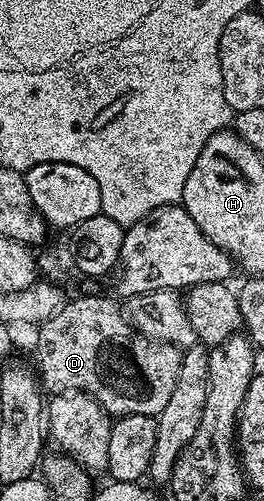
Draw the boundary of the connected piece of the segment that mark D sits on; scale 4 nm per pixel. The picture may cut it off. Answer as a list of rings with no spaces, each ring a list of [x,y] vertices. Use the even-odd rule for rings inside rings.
[[[105,296],[70,299],[59,314],[39,325],[36,329],[35,368],[39,373],[40,387],[49,394],[85,392],[99,401],[113,418],[127,414],[155,418],[163,406],[167,406],[175,390],[182,349],[167,342],[147,339],[129,323],[122,305],[113,300]]]

